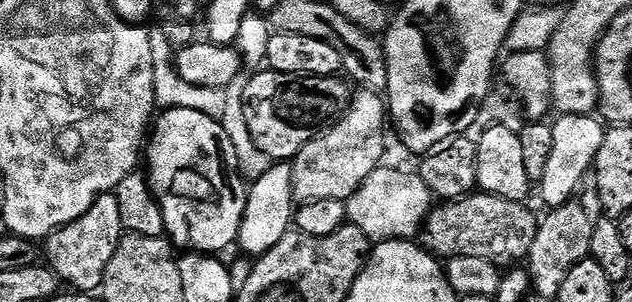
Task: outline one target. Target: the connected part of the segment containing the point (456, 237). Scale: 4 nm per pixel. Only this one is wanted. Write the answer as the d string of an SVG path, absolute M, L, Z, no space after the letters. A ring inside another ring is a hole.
M482 191L457 201L436 204L422 227L421 244L440 259L474 255L500 267L518 266L526 262L539 230L537 217L527 207L522 201L501 199Z

